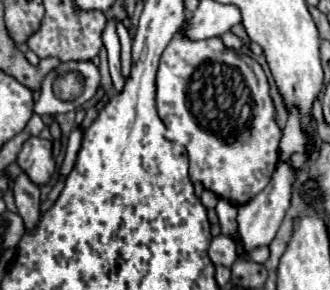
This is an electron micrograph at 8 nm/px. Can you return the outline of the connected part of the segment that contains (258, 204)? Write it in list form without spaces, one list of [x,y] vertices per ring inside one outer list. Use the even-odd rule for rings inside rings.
[[[280,161],[268,187],[264,191],[260,191],[252,203],[246,203],[246,205],[240,205],[238,207],[238,233],[246,245],[246,253],[250,253],[254,247],[260,247],[260,245],[270,245],[270,241],[274,239],[284,215],[286,215],[286,209],[290,207],[290,199],[292,199],[292,185],[296,181],[296,175],[298,171],[290,167],[288,161]]]

